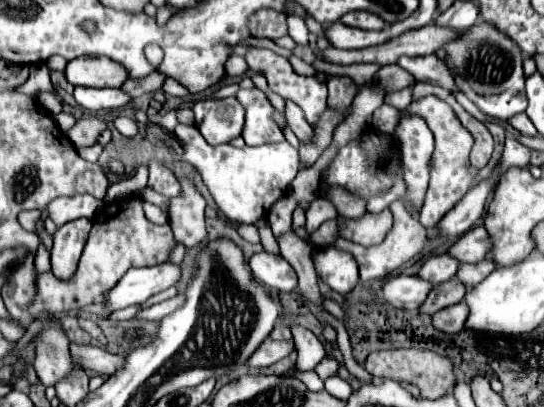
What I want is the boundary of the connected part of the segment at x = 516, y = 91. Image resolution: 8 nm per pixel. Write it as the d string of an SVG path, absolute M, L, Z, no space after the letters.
M481 23L463 31L461 37L447 43L443 49L449 53L447 65L453 71L459 89L463 89L463 93L477 103L483 113L499 119L511 119L527 109L525 75L521 67L523 53L507 35L499 33L489 23Z

